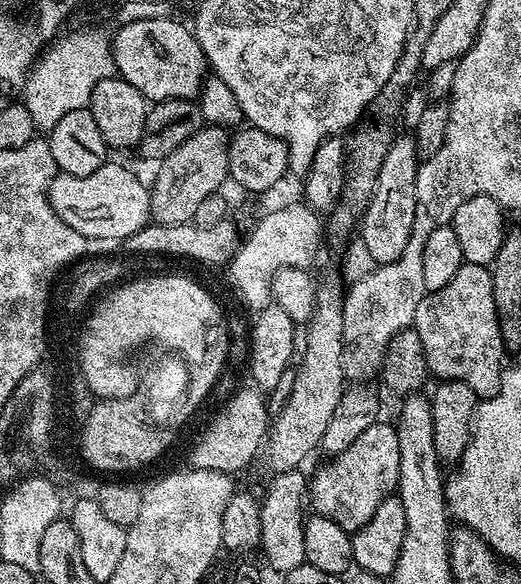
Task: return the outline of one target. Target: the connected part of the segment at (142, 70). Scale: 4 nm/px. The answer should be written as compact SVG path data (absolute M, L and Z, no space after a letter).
M165 16L126 22L119 28L117 34L111 35L116 74L134 84L149 103L155 104L167 98L195 99L199 95L209 65L189 27L187 30L182 23Z

